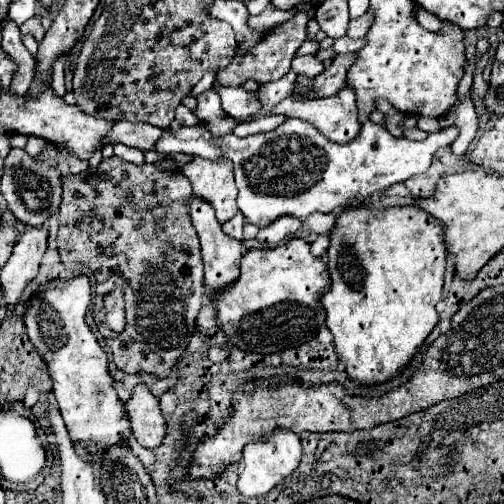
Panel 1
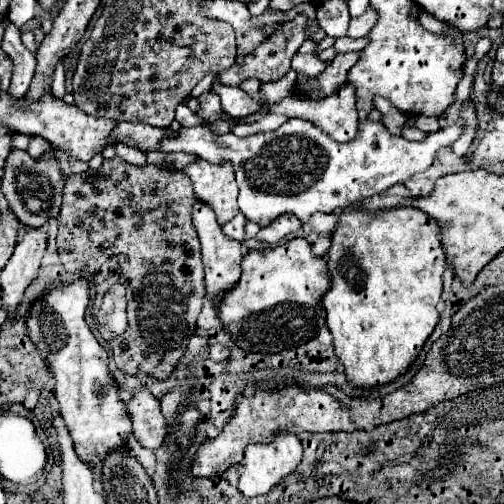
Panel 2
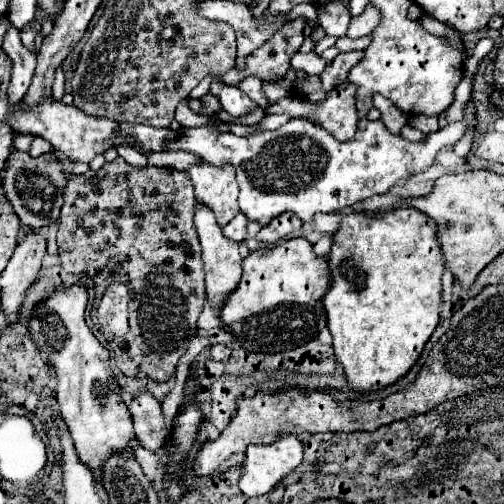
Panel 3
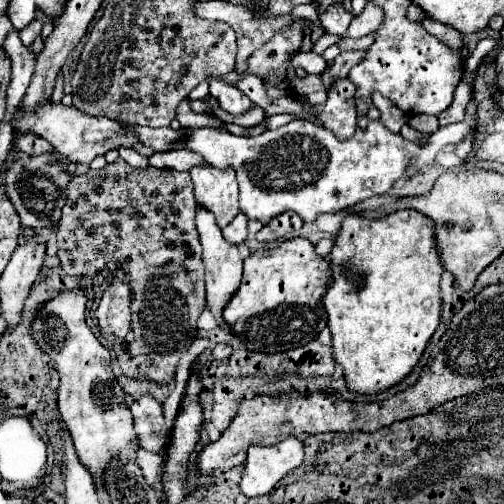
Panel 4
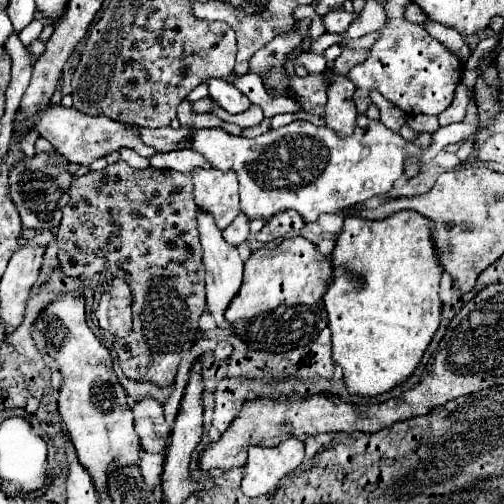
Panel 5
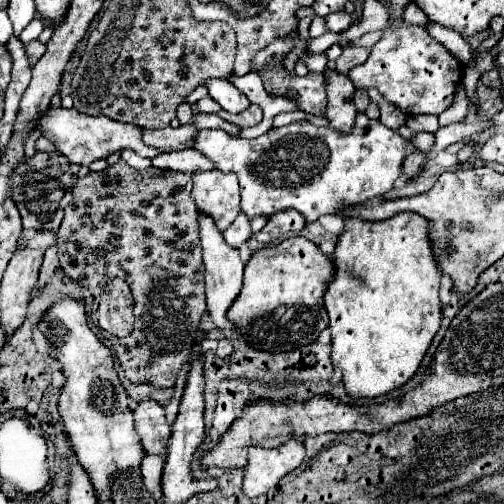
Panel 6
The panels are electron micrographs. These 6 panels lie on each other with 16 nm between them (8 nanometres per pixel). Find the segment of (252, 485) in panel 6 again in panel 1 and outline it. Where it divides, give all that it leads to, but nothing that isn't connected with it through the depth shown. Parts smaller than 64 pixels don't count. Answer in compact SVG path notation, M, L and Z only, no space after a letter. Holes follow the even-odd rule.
M276 428L272 430L264 440L254 440L248 442L244 446L242 452L242 462L244 462L244 470L238 478L238 490L242 496L262 496L268 494L278 482L282 482L284 478L288 478L300 464L300 456L302 456L302 446L300 446L300 438L286 428Z

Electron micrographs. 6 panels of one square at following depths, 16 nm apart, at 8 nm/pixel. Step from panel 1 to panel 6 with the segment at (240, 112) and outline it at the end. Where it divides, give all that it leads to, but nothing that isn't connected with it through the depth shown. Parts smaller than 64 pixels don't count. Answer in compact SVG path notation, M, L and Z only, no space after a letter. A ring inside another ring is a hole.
M224 78L206 80L206 88L208 88L208 94L230 114L240 114L250 106L250 100Z

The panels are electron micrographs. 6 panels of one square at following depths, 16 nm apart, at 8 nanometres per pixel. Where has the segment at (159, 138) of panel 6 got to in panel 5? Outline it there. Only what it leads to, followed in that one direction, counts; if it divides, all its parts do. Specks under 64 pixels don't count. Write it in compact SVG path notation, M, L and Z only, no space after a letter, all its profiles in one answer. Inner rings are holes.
M136 126L142 142L146 146L152 146L158 152L170 152L176 150L176 144L184 144L184 140L188 140L188 132L192 132L192 128L188 126L180 126L178 130L166 126L166 128L144 128L144 126Z

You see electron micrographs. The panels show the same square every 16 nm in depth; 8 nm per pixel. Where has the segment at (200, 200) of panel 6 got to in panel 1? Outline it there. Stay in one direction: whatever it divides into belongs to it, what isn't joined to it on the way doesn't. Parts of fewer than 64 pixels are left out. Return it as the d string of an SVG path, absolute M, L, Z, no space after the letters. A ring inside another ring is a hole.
M192 156L192 160L186 162L180 172L190 180L192 190L214 206L218 222L230 220L238 212L238 190L228 158L206 160L202 156Z

